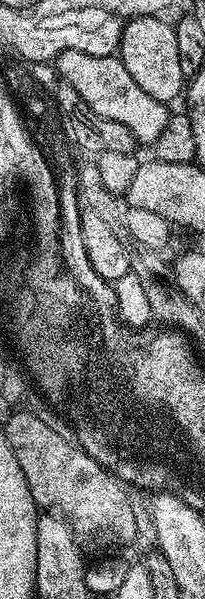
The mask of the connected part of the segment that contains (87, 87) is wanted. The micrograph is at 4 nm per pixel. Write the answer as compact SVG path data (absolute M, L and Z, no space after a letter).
M68 50L57 56L54 67L60 71L59 79L65 84L74 86L82 98L94 110L94 114L102 114L102 118L110 118L114 122L122 122L126 130L132 132L133 138L141 145L150 146L166 130L170 115L169 105L158 102L158 98L150 98L134 78L130 78L130 70L121 62L119 55L91 56L82 54L82 50Z

